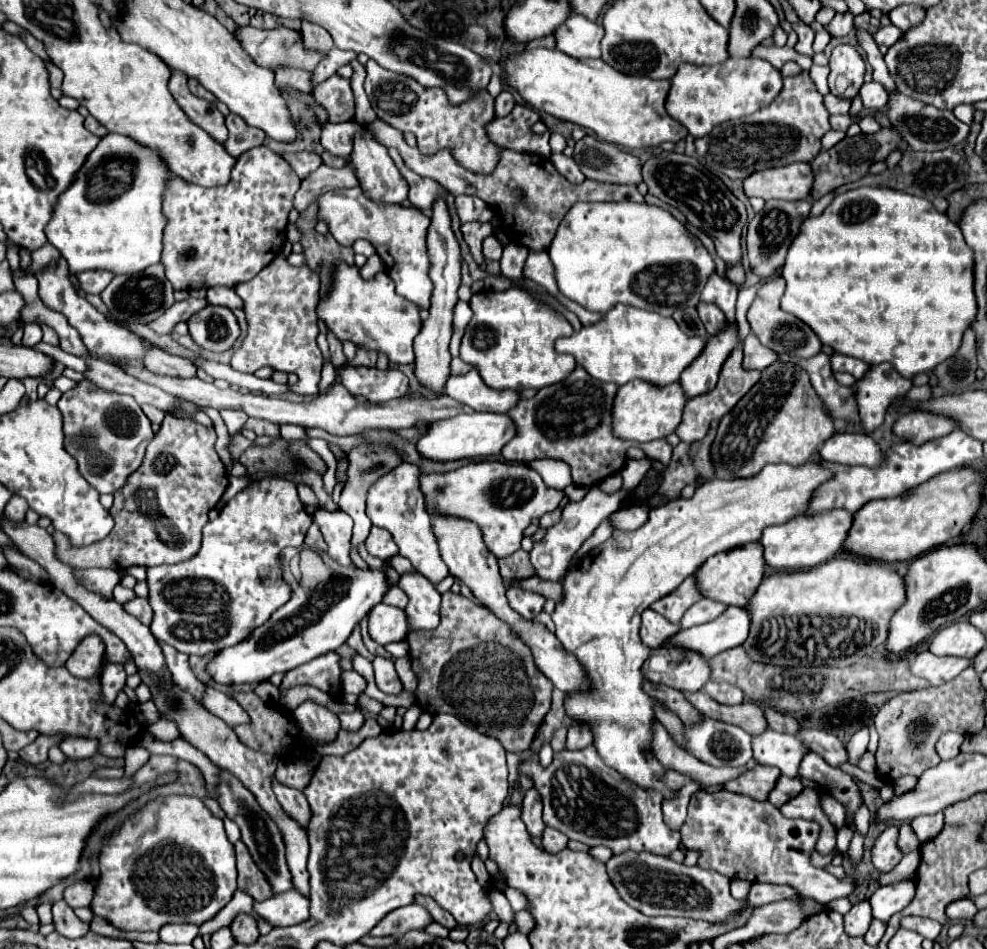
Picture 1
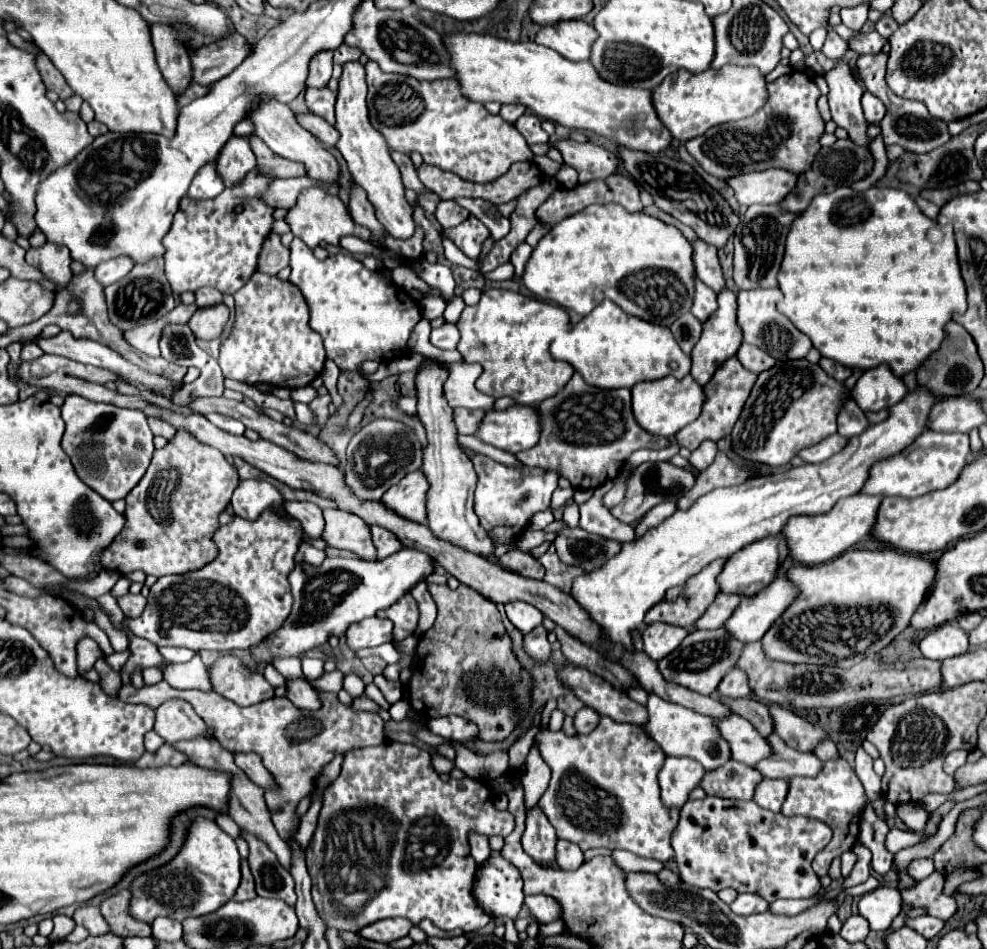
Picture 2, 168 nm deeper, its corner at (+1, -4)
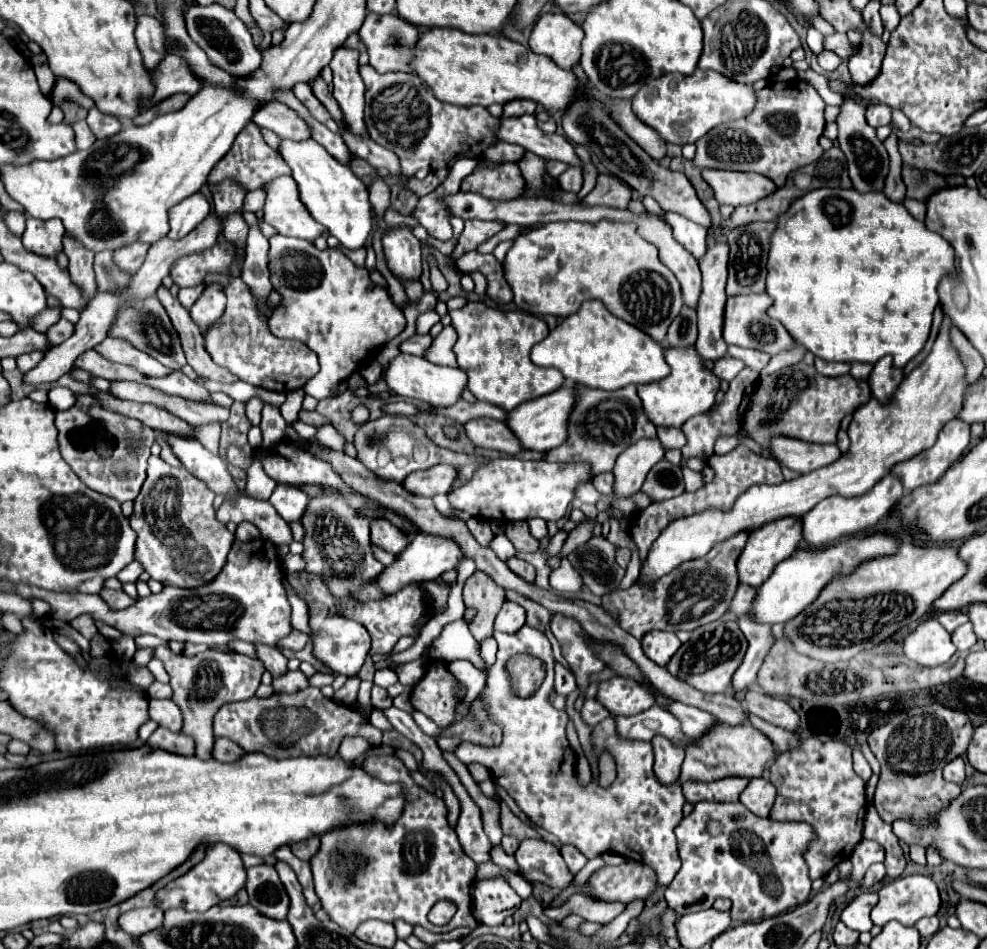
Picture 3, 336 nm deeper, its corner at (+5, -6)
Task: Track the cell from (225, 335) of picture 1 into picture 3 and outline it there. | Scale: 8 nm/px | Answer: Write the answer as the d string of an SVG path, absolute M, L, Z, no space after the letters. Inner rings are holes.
M208 285L204 295L190 309L192 321L204 333L208 327L212 327L212 323L216 323L222 317L224 305L226 305L226 295L222 293L222 285Z

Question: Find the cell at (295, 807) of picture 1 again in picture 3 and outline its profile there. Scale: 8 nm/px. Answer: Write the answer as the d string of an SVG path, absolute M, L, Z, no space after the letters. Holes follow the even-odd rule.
M216 737L212 755L214 755L214 759L218 759L222 763L236 763L244 757L244 749L240 745L236 745L234 741L230 741L230 739Z

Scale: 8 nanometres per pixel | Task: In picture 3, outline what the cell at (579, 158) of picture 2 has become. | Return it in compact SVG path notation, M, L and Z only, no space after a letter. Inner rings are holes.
M522 115L516 119L500 119L500 141L518 143L542 159L562 161L570 167L578 167L584 171L580 157L574 153L574 145L558 133L552 133L552 135L542 133L536 127L534 115Z

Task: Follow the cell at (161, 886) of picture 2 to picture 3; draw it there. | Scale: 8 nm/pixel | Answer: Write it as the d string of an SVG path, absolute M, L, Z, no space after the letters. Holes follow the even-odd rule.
M214 843L206 847L204 859L194 865L186 875L170 881L166 887L156 891L154 903L162 909L186 909L186 911L208 911L210 907L218 905L220 901L232 899L238 889L242 889L246 883L246 869L242 865L242 859L236 849L228 847L226 843Z

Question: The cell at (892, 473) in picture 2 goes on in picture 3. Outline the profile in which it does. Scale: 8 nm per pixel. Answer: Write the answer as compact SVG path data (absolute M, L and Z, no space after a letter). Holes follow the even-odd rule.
M954 419L954 421L950 421L950 423L946 423L942 427L942 431L938 433L938 441L930 449L914 455L908 461L902 461L902 463L894 465L890 469L890 473L894 477L898 477L902 481L902 485L904 485L904 489L908 489L908 491L918 489L922 485L932 485L962 457L962 453L968 447L968 443L970 443L970 427L968 427L968 423L964 423L960 419Z

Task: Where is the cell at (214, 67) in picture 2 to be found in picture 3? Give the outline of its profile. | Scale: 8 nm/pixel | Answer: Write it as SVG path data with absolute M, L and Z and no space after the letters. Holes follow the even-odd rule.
M168 55L152 75L156 75L156 99L152 99L152 103L174 93L194 95L204 85L188 67L188 61L178 55Z

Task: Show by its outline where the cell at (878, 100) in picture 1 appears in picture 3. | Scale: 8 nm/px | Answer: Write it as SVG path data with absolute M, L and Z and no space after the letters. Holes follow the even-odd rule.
M872 105L866 109L866 121L872 127L890 125L892 123L892 109L888 105Z

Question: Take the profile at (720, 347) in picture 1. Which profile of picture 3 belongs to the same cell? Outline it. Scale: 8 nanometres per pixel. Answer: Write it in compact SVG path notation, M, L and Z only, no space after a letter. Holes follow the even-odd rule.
M714 245L706 251L704 259L700 259L700 271L702 271L702 295L698 301L698 341L696 351L704 361L716 361L726 355L728 345L722 339L722 325L724 325L724 307L726 307L726 265L728 265L728 245Z

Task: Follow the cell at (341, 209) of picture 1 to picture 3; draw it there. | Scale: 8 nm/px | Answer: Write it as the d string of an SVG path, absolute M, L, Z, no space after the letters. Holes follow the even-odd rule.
M278 177L266 185L264 221L270 223L280 235L298 237L304 241L316 241L326 229L312 219L304 203L298 199L296 181L292 177Z

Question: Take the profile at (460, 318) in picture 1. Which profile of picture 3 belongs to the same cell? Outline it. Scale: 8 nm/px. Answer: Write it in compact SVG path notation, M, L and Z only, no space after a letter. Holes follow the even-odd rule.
M412 335L410 339L406 339L400 345L402 353L410 353L410 355L424 355L428 351L428 347L432 345L432 335Z

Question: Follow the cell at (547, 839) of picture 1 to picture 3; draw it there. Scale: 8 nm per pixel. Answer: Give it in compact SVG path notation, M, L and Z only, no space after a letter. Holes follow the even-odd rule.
M562 845L562 849L560 849L560 853L562 853L562 857L564 857L564 861L566 861L566 865L568 865L568 869L570 869L570 873L578 873L584 865L586 865L586 857L576 849L576 847L572 847L572 845Z

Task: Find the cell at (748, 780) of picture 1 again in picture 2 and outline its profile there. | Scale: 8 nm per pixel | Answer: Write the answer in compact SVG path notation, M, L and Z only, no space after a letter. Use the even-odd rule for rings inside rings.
M728 761L728 765L712 769L712 773L704 775L706 777L700 781L700 787L706 791L706 795L740 801L750 801L754 797L756 785L762 781L762 775L756 769L736 761Z

